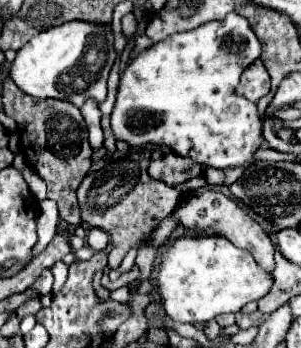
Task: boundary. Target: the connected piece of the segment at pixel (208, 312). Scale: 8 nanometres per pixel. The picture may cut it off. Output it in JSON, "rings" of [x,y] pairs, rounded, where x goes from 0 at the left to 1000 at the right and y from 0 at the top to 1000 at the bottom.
{"rings":[[[608,670],[588,687],[568,681],[515,796],[542,894],[581,928],[681,928],[741,899],[787,899],[814,871],[880,853],[900,819],[907,802],[880,796],[834,727],[787,716],[741,675],[688,670]]]}

